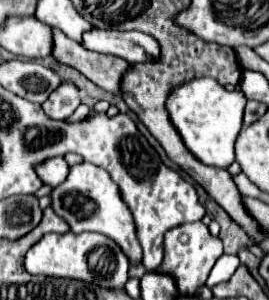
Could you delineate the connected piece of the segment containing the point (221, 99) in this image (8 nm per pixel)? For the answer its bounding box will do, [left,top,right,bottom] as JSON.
[166,77,246,167]

